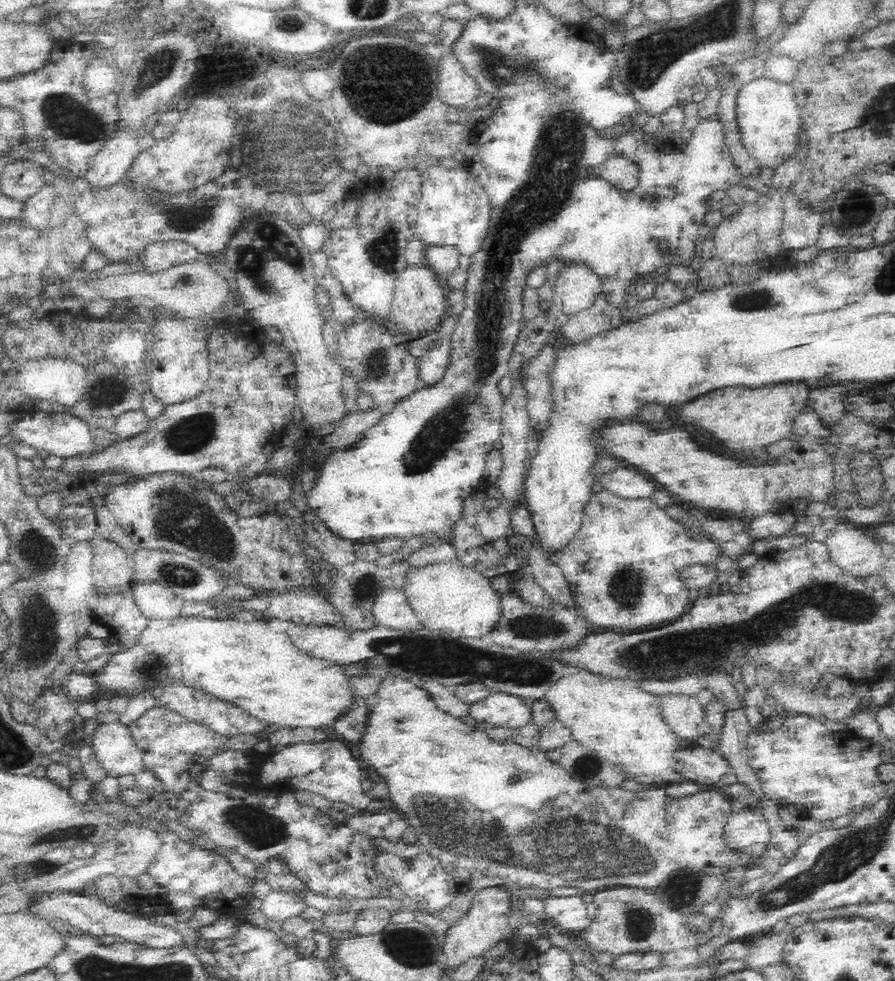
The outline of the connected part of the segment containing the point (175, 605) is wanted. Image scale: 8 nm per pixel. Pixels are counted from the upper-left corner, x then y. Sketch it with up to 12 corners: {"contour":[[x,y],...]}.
{"contour":[[137,581],[132,589],[149,620],[172,619],[188,610],[171,588]]}

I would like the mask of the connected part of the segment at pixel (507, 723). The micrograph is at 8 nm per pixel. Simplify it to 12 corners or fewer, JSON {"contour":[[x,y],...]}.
{"contour":[[492,691],[471,705],[472,723],[516,729],[531,722],[531,708]]}

